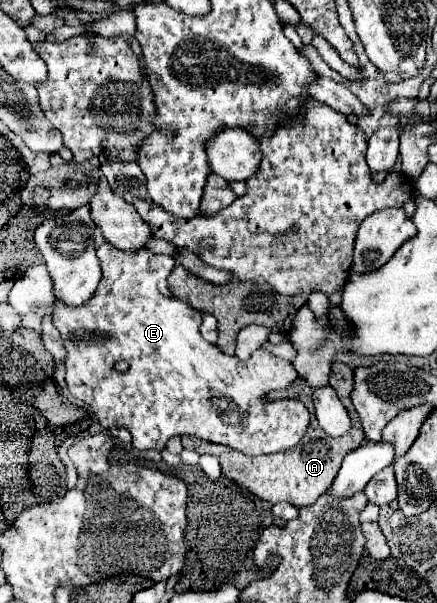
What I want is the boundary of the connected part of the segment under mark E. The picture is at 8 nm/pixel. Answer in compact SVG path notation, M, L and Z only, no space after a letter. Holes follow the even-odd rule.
M104 242L98 248L98 260L102 264L102 280L96 294L80 308L66 308L62 302L54 302L52 322L60 330L66 342L66 384L74 398L82 400L96 414L102 428L126 426L132 434L136 450L162 450L172 436L198 436L216 444L230 446L248 456L262 456L294 448L308 424L310 414L298 399L284 398L266 402L264 396L272 390L288 388L296 380L296 372L288 360L276 358L266 350L258 350L248 360L236 360L226 356L218 346L210 344L200 334L202 314L182 300L174 298L166 286L166 278L172 272L176 260L172 256L152 254L150 250L120 252L112 244ZM116 360L128 360L130 370L120 374L114 370Z

